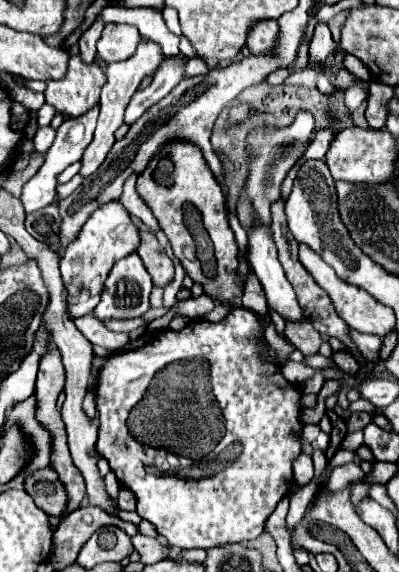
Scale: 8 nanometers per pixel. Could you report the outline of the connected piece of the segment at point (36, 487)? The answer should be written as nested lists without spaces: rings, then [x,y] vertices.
[[[51,468],[37,470],[25,480],[25,490],[33,496],[35,506],[49,516],[61,518],[65,514],[65,486],[57,480],[57,474]]]

